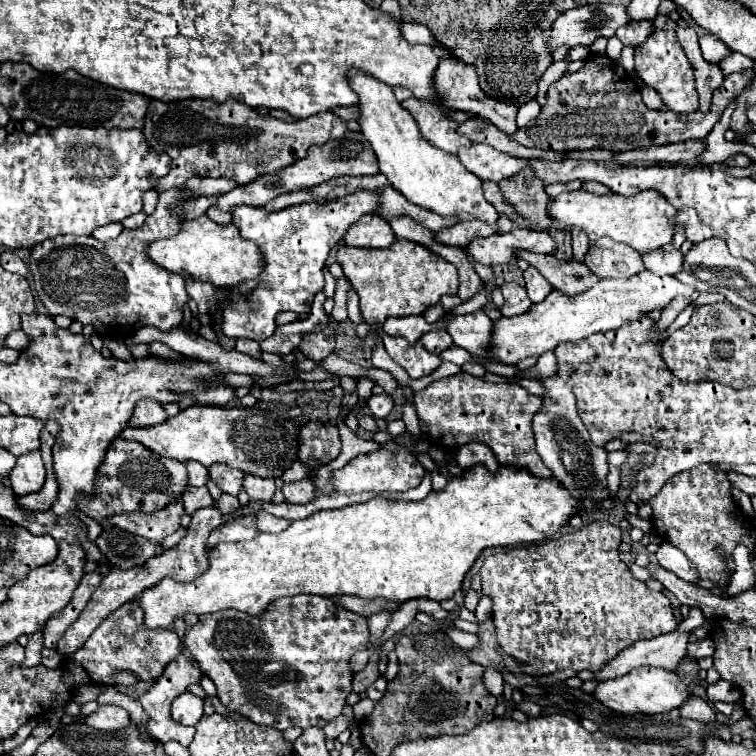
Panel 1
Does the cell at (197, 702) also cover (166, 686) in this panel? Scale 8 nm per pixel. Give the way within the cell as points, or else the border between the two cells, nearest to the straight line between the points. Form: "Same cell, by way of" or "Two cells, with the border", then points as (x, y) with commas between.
Two cells, with the border (187, 690), (173, 701), (171, 715), (178, 724), (195, 726)

